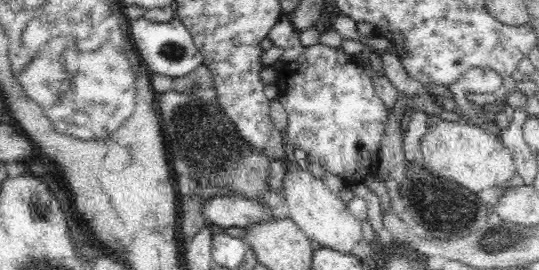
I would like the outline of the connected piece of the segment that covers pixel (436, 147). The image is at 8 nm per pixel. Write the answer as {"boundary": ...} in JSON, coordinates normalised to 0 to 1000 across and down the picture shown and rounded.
{"boundary":[[[820,448],[794,474],[781,511],[774,567],[790,596],[790,619],[824,667],[837,667],[872,711],[905,726],[915,689],[939,681],[941,667],[950,656],[954,667],[961,652],[950,570],[939,541],[931,541],[928,515],[898,489],[887,456],[876,448]]]}

